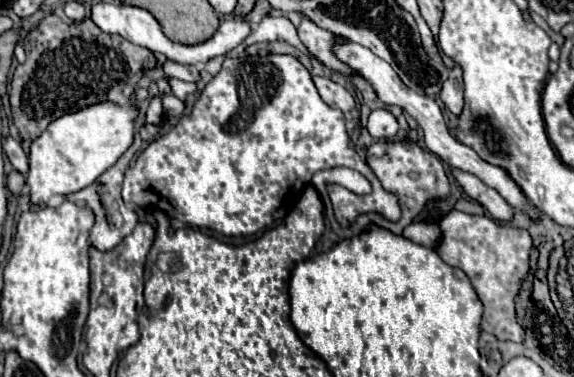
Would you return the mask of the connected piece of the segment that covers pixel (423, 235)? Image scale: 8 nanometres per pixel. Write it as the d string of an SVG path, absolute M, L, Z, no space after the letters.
M419 218L403 230L403 236L411 238L413 242L417 242L421 246L431 246L433 248L441 240L441 230L439 230L437 222L429 222L425 218Z

